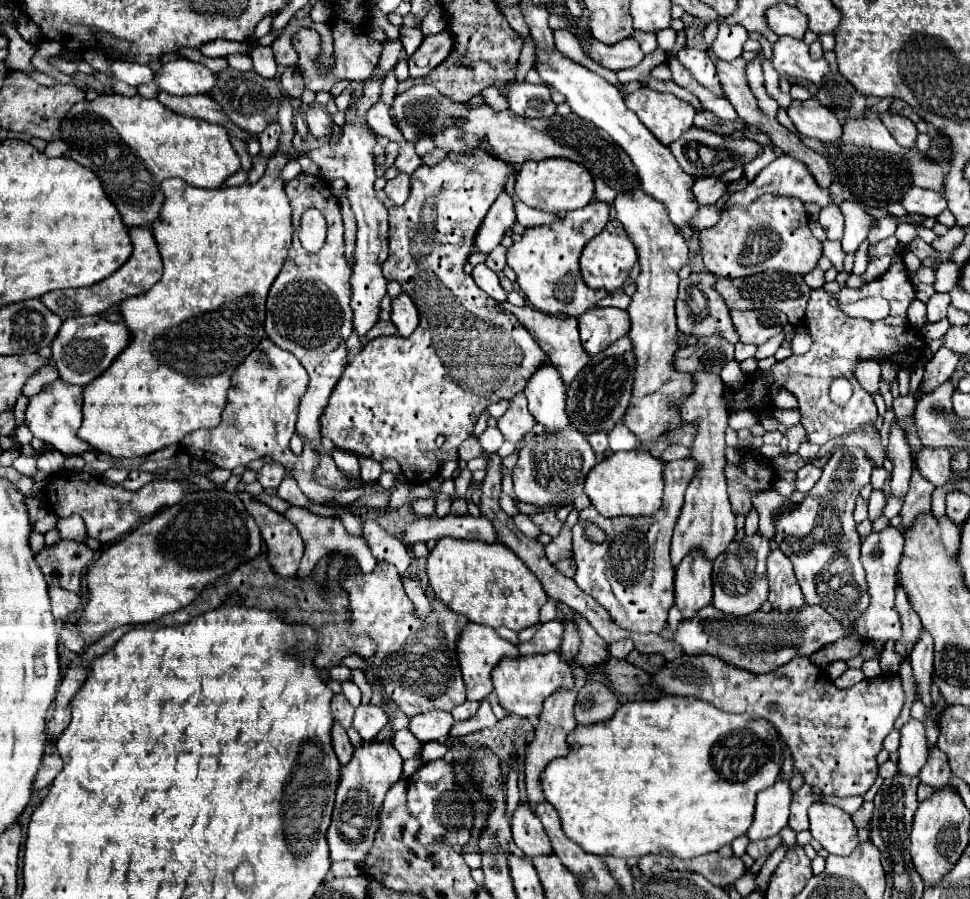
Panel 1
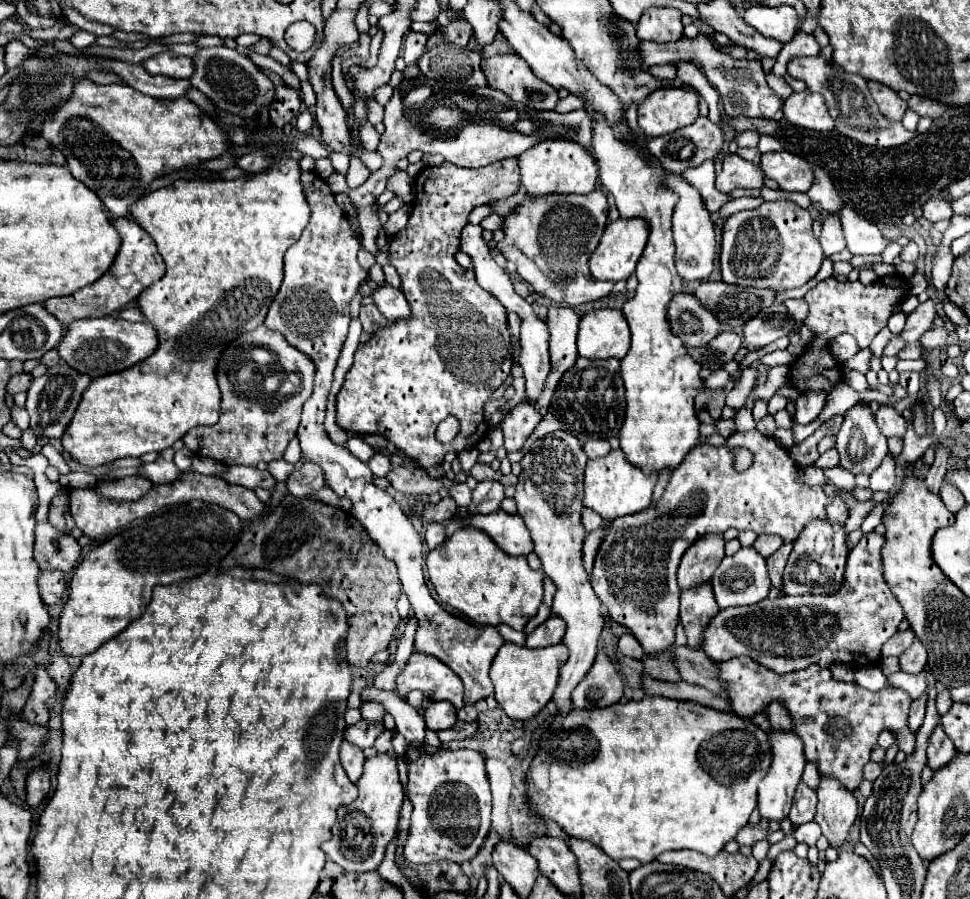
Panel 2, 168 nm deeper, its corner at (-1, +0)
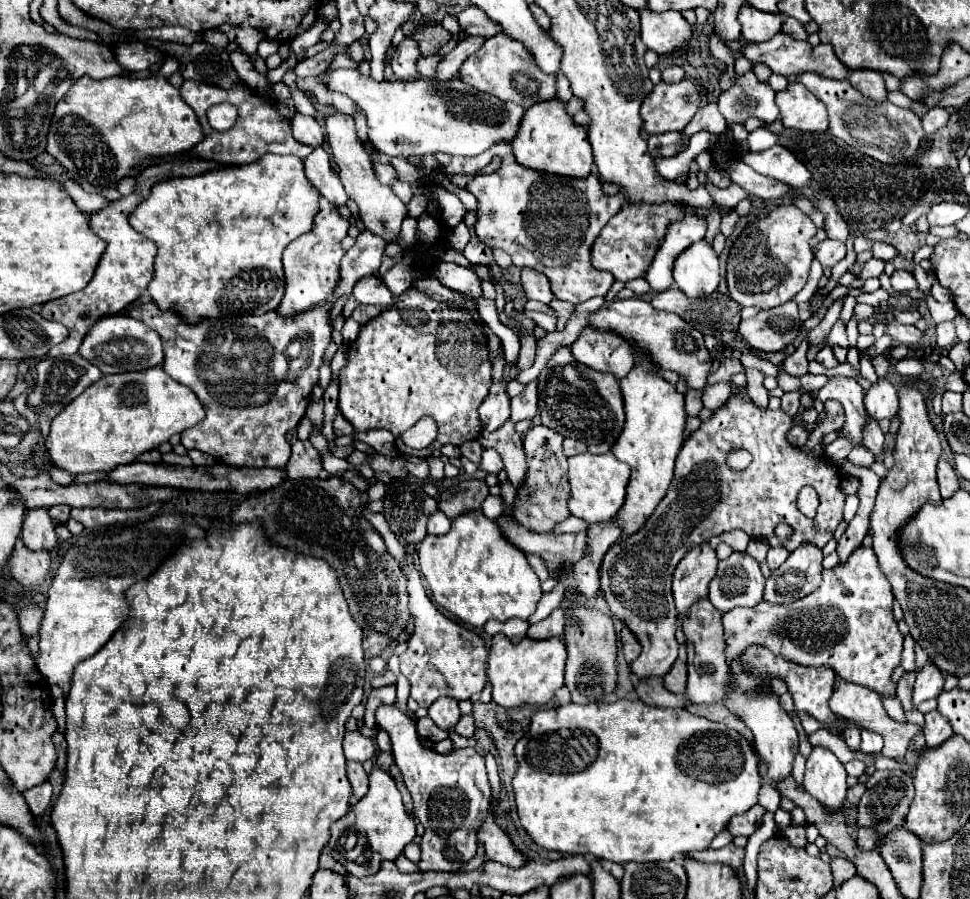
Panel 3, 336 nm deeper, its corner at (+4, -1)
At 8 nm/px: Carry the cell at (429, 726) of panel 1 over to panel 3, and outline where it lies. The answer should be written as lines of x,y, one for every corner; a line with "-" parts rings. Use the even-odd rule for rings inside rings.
437,698
431,706
429,706
429,718
445,730
451,730
455,726
455,722
459,720
461,712
457,712
457,700
453,698

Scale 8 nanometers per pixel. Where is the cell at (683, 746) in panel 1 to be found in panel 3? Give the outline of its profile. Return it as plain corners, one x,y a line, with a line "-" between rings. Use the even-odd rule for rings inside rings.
617,700
613,704
593,702
587,706
569,702
555,710
539,710
533,714
529,732
515,744
515,756
519,760
519,770
513,778
513,792
515,792
517,814
519,814
521,826
527,830
527,834
539,846
549,848
549,850
571,852
571,854
581,854
587,858
591,856
591,858
619,862
619,864
671,860
685,852
709,848
711,840
727,828
727,824
733,816
745,814
749,808
753,808
753,804
757,804
757,794
761,788
757,752
755,752
753,744
743,734
729,728
727,724
711,722
707,718
689,714
681,708
665,710
665,708
657,708
657,706
647,706
641,700

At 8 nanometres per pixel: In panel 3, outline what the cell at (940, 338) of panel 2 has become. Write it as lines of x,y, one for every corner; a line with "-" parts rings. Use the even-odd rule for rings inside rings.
891,322
885,328
885,334
889,334
895,344
905,344
905,346
917,346
923,342
923,332
915,326
903,326
899,322

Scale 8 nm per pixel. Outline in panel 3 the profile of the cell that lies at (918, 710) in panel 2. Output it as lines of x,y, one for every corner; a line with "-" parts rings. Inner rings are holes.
927,664
923,670
917,672
917,682
913,688
913,706
917,708
923,700
937,698
937,694
941,694
941,690
943,690
941,672
933,664

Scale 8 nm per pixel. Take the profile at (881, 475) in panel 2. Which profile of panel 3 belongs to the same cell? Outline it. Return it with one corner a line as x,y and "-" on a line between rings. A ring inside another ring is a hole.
873,420
873,422
869,424
869,428
865,428
865,434
869,434
869,436
865,436
865,440
863,440
865,448
869,448
869,450
875,454
875,460
879,460
879,458
883,456
883,450
885,450
885,436
883,436
883,432
879,430
879,424

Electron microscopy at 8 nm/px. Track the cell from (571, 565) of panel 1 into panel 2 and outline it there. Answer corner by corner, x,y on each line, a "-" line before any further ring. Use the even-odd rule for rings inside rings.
472,527
458,529
442,545
432,549
426,557
426,567
440,603
458,609
478,625
506,623
520,631
542,603
544,571
530,569
524,557
504,553
490,535

